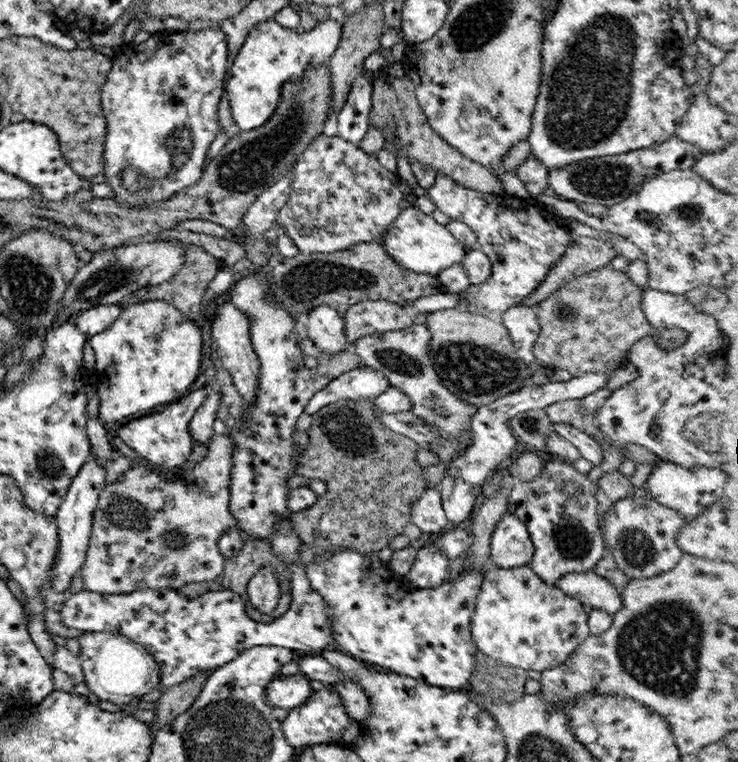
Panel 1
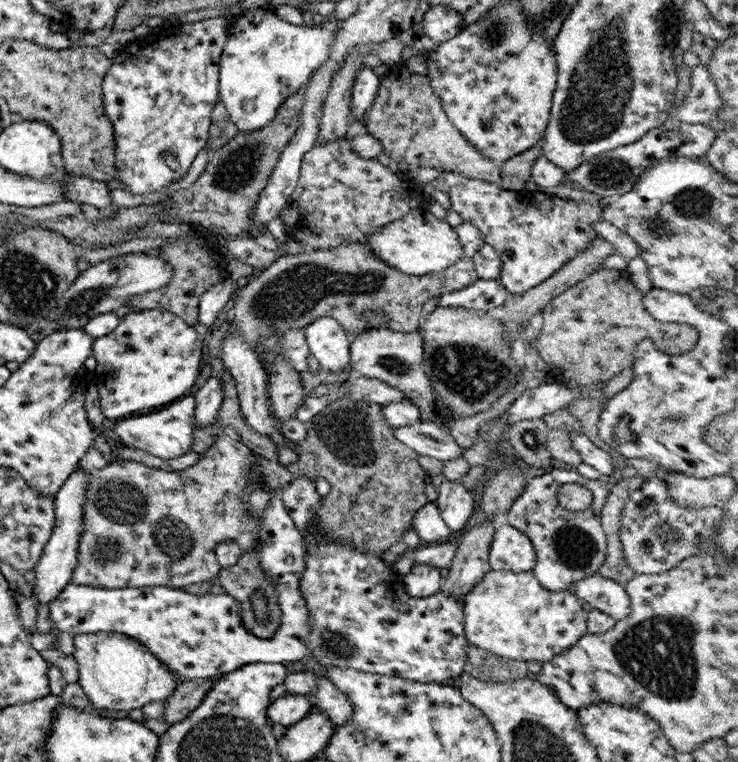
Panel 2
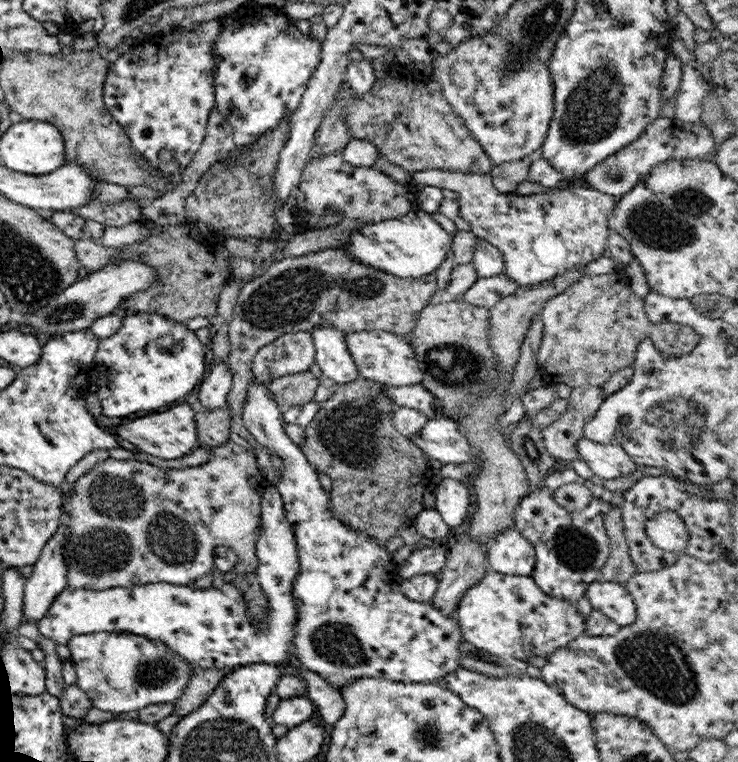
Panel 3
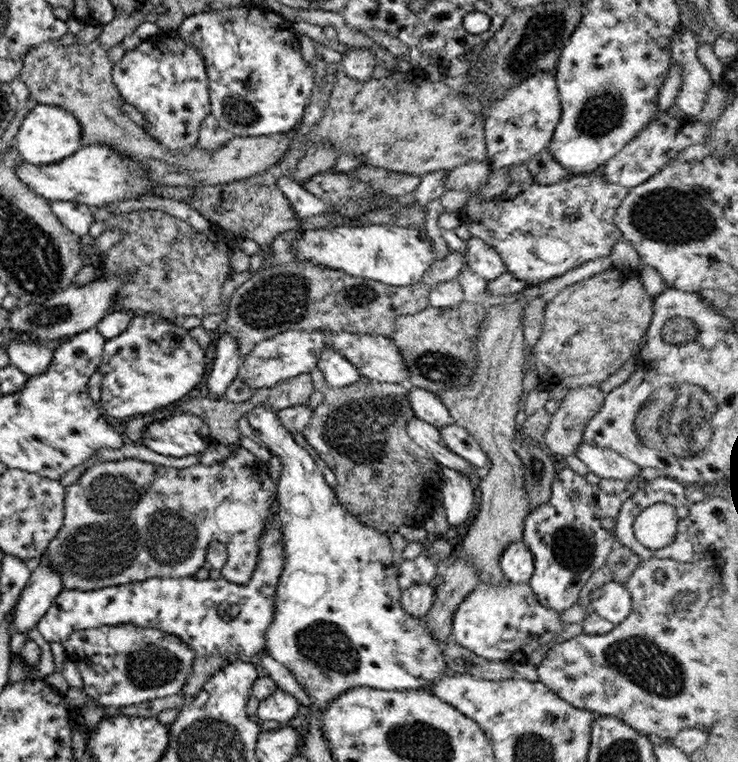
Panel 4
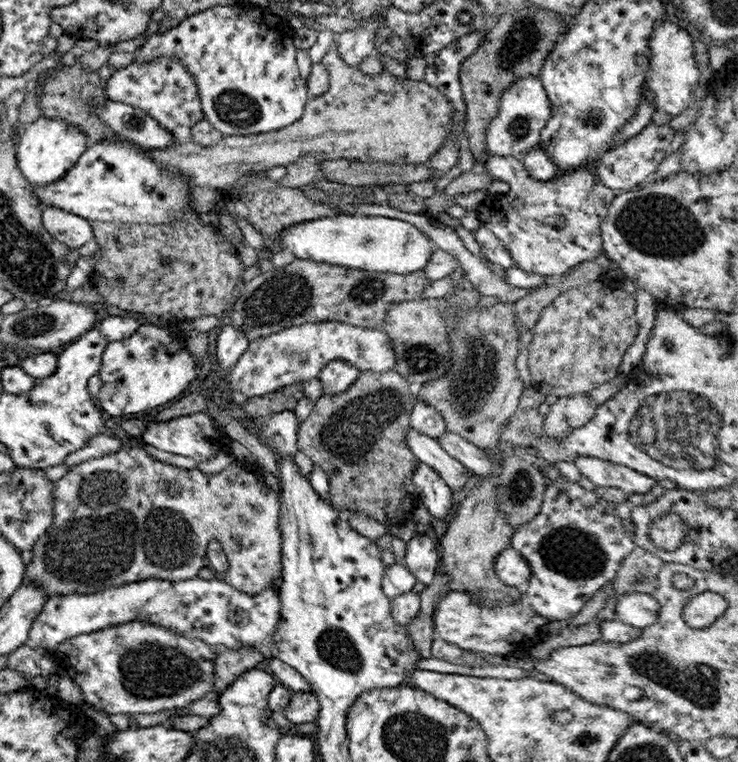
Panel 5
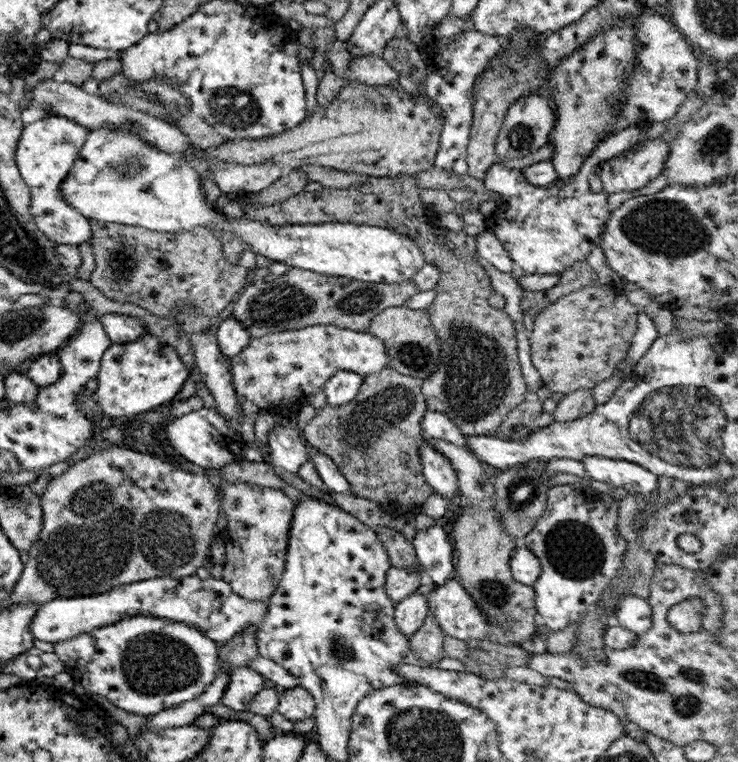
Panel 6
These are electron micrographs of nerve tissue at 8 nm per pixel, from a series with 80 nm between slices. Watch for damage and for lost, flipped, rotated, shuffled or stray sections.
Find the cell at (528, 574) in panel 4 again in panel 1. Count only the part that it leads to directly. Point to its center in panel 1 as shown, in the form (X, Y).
(510, 544)

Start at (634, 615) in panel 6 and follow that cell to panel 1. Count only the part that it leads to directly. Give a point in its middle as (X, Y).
(590, 588)

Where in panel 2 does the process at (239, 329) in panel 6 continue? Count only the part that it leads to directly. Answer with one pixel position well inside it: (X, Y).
(210, 396)

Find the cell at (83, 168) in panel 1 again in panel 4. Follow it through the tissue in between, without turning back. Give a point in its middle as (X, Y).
(79, 77)

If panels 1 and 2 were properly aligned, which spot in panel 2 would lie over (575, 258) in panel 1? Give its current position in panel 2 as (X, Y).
(582, 252)

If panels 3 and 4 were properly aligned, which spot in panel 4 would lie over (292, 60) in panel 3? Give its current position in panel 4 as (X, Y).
(291, 65)

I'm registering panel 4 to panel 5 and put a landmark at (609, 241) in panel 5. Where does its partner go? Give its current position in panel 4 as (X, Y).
(619, 235)

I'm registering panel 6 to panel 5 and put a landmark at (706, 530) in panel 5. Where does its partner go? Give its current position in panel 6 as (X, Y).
(700, 527)

